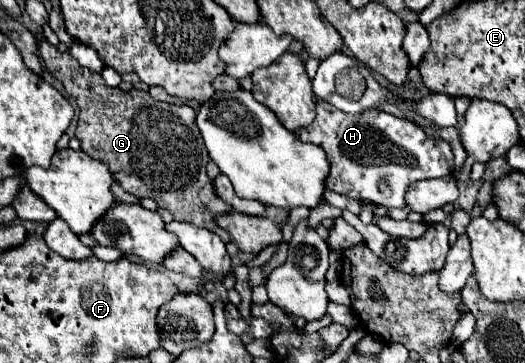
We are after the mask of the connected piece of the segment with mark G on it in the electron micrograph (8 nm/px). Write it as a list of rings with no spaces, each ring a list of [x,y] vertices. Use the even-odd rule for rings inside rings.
[[[45,38],[39,42],[39,52],[41,52],[41,58],[45,60],[47,72],[51,72],[57,80],[61,80],[65,90],[69,92],[69,96],[79,104],[81,114],[79,114],[77,138],[81,140],[81,150],[85,154],[89,154],[91,158],[95,158],[103,164],[107,164],[111,174],[121,182],[121,186],[127,192],[131,192],[135,196],[145,196],[145,198],[155,200],[157,206],[169,210],[175,220],[189,222],[189,224],[195,224],[195,226],[203,226],[203,228],[213,230],[217,234],[225,234],[213,222],[213,216],[223,214],[223,212],[231,212],[231,208],[219,196],[215,196],[213,182],[207,178],[205,166],[209,162],[209,156],[207,156],[207,150],[201,142],[199,130],[195,126],[197,112],[193,108],[181,106],[181,104],[157,102],[149,96],[149,92],[135,90],[135,88],[121,94],[119,88],[105,86],[101,74],[93,74],[89,68],[79,66],[77,60],[69,52],[59,52]],[[115,94],[121,94],[121,100],[111,100],[111,96],[115,96]]]

